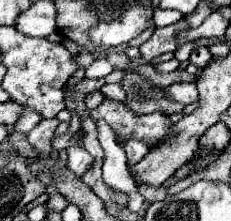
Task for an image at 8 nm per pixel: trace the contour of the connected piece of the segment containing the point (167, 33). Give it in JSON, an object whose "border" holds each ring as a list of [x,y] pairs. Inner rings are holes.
{"border":[[[184,18],[172,26],[156,28],[152,38],[140,46],[142,60],[134,60],[134,64],[150,64],[152,58],[164,52],[176,52],[178,50],[178,34],[190,30],[188,24],[184,24]]]}

